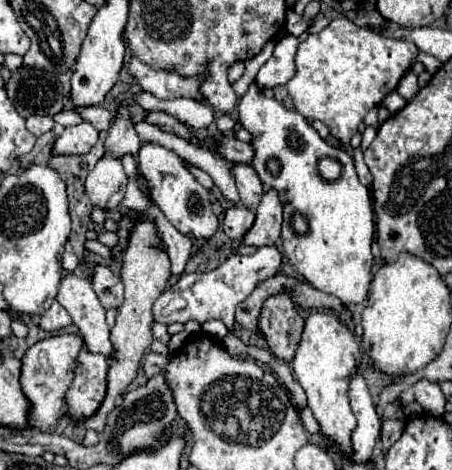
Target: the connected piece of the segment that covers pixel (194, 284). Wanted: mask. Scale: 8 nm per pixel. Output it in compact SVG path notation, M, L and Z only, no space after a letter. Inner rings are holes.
M263 246L263 248L257 248L257 252L249 254L249 256L233 254L223 264L219 264L215 270L211 270L207 274L183 274L175 286L167 288L155 300L155 304L153 304L155 322L161 322L161 324L183 322L185 324L187 320L205 322L211 318L219 318L233 332L237 304L243 302L253 292L253 288L257 284L261 284L261 280L267 280L267 278L273 278L275 274L279 274L281 264L283 264L283 254L277 250L277 246ZM177 296L179 296L179 308L173 310L171 302Z

